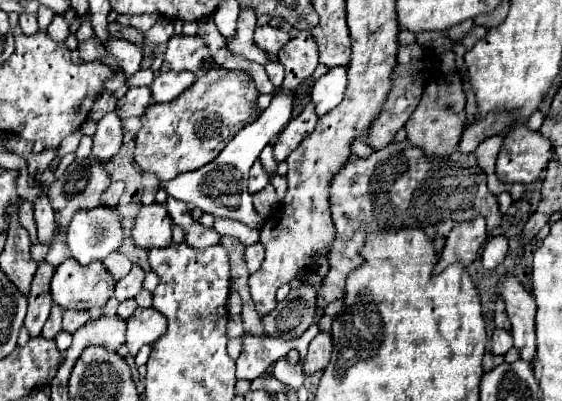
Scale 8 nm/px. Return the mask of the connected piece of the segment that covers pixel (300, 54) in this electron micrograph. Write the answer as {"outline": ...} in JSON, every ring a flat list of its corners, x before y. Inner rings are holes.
{"outline":[[300,31,290,43,278,51,278,61,286,69,286,77,282,89,296,91,296,87,314,73,318,65,318,47,310,35,310,31]]}

